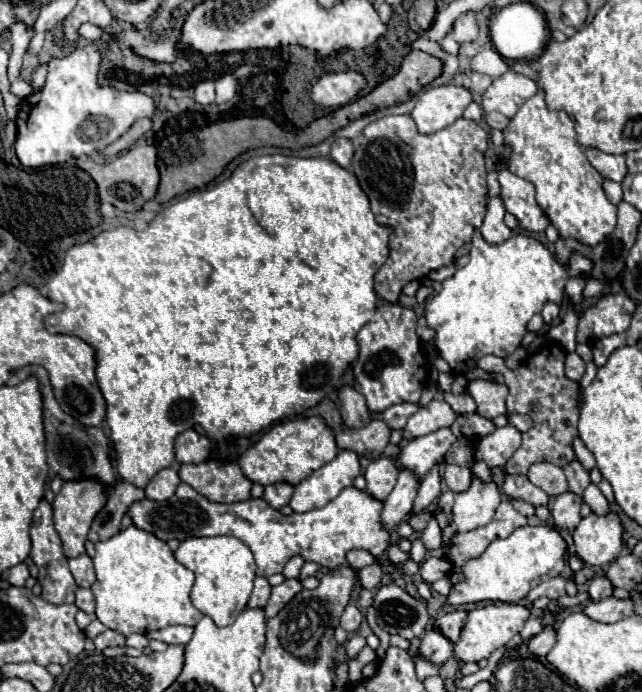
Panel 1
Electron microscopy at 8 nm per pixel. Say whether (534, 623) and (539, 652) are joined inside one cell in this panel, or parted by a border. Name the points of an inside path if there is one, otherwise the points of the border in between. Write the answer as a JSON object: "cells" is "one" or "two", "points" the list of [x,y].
{"cells":"two","points":[[524,644],[528,643],[528,641],[531,640],[533,636],[537,636],[537,634],[540,634],[543,631],[544,627]]}

